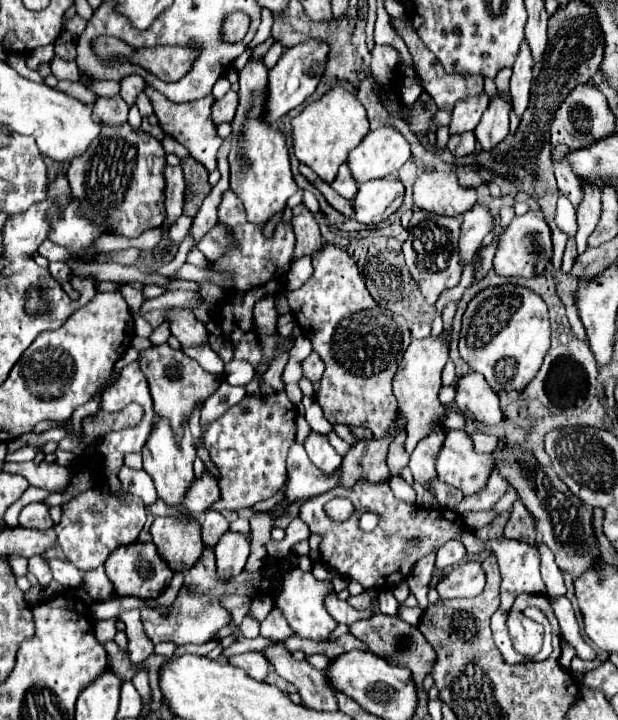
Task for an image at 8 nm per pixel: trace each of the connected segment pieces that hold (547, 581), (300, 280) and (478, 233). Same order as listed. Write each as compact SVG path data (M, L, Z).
M538 545L538 551L540 551L540 557L542 557L542 565L540 565L540 571L542 571L542 581L548 589L548 595L550 597L560 597L566 593L566 587L564 587L564 579L562 579L562 573L560 569L556 567L554 563L554 555L552 551L546 547L546 545Z
M308 257L296 261L290 271L288 271L288 277L286 277L286 287L288 289L300 289L314 273L314 267L312 267L312 261Z
M476 203L470 211L466 211L464 221L462 221L462 231L460 231L460 263L462 267L468 265L472 255L480 249L484 237L492 229L492 215L486 205Z

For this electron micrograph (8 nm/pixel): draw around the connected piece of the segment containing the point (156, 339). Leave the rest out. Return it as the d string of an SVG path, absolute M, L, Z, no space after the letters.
M162 323L162 325L158 325L158 327L154 329L150 341L152 341L154 345L162 345L162 343L168 341L170 335L172 335L172 333L170 333L170 323Z

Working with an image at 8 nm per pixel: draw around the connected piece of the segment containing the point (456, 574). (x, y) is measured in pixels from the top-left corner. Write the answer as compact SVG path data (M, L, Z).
M470 561L470 563L456 567L456 571L452 571L452 575L444 575L440 585L436 585L436 591L438 591L440 599L474 597L474 595L482 593L484 581L486 581L486 575L480 567L480 561Z

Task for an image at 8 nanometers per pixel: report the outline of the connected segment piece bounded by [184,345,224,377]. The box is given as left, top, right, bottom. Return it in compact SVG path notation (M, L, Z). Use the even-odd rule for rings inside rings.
M206 345L206 347L184 347L184 353L192 359L196 359L206 371L222 377L224 361L210 349L210 345Z

